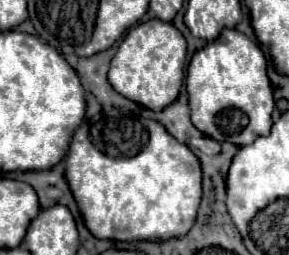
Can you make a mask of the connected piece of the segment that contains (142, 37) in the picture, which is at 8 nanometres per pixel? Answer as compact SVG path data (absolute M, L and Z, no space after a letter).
M149 19L127 31L123 43L119 45L115 57L111 59L109 83L123 97L151 109L159 111L171 105L181 91L185 67L185 37L175 29L173 23L159 19Z

